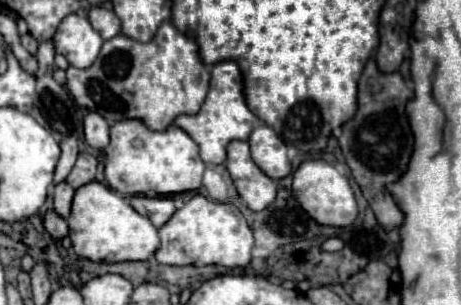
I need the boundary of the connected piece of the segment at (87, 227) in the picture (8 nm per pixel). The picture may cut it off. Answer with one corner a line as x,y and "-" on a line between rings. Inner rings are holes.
95,180
75,190
67,226
75,254
93,262
149,260
159,248
159,232
151,220
135,212
118,192

